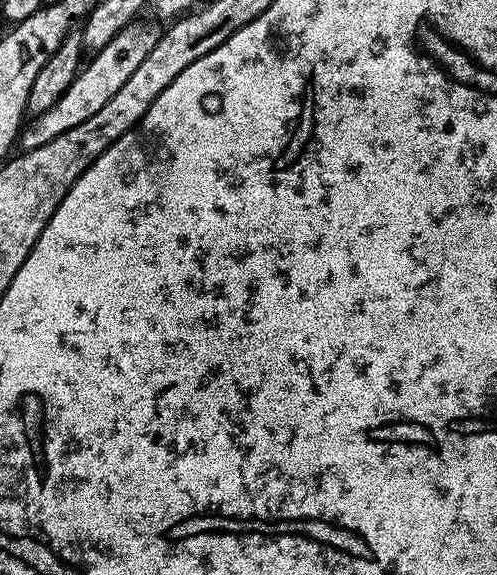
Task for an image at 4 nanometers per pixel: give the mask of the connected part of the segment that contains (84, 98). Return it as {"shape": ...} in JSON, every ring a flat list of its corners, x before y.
{"shape":[[142,22,129,23,120,33,116,33,116,37,112,37,112,41,108,41,108,45,104,45,104,49,93,52,89,56,90,64,87,67,85,64,79,70,72,85,64,89,60,101,56,101,52,109,33,116,23,126,20,132,22,151,40,149,40,145,48,145,48,141,60,137,60,133,68,133,68,129,73,129,75,125,88,121,88,117,100,113,101,107,107,101,112,101,112,97,116,97,116,92,128,82,128,77,132,77,132,73,136,73,136,69,140,69,148,53,152,53,152,45,156,45,158,40,159,28,156,29,152,24]]}

